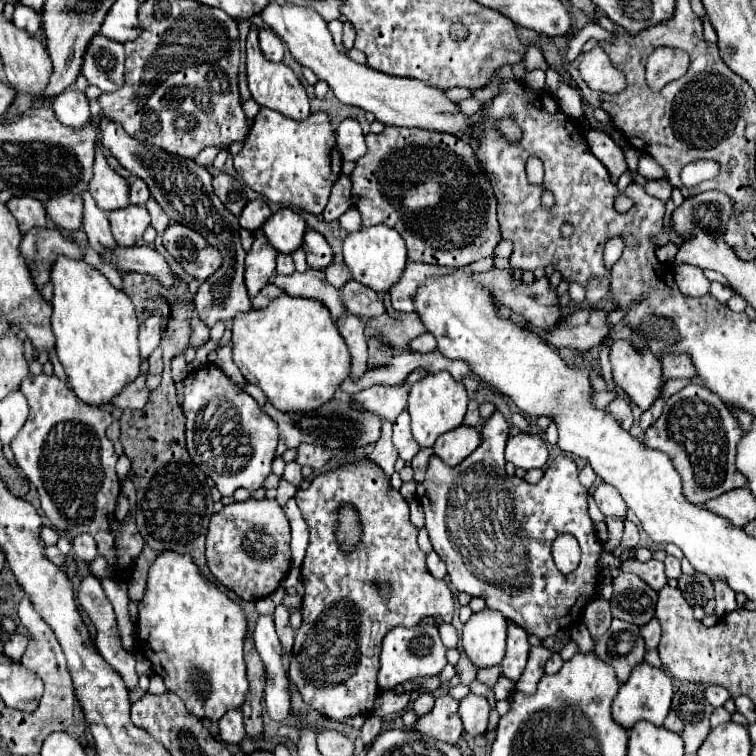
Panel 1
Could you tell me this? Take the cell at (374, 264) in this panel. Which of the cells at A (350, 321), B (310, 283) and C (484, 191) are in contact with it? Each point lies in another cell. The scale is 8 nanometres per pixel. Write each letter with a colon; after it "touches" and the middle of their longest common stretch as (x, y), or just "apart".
A: apart
B: apart
C: touches (392, 229)

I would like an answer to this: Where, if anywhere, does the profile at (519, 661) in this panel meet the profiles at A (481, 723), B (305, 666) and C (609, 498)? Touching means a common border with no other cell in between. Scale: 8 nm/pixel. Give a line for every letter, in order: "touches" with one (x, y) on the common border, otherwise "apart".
A: apart
B: apart
C: apart

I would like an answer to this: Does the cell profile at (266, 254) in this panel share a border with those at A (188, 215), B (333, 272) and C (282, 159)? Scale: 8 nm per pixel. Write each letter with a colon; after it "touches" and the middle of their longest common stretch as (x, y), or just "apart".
A: touches (244, 277)
B: apart
C: apart

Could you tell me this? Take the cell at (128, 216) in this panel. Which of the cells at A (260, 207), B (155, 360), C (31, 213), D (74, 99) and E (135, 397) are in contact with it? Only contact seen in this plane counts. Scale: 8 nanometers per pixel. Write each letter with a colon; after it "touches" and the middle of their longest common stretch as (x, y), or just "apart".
A: apart
B: apart
C: apart
D: apart
E: apart

